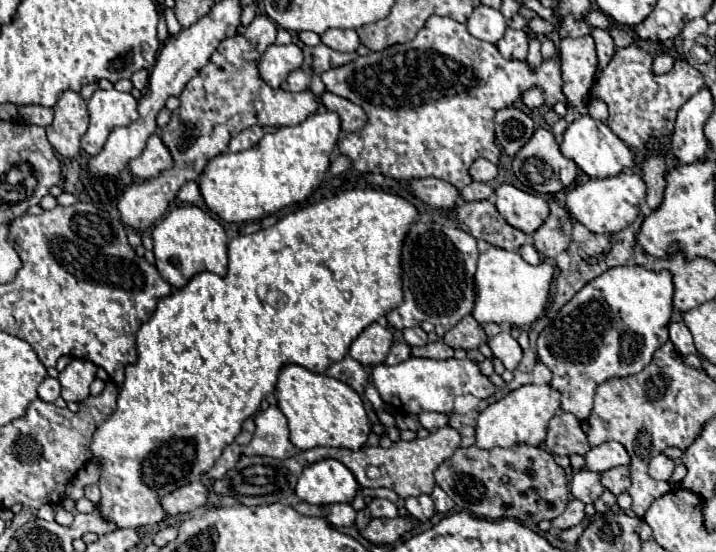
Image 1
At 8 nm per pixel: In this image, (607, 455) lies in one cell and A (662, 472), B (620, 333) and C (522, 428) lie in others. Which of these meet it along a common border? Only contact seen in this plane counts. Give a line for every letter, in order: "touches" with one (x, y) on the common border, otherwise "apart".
A: apart
B: apart
C: apart

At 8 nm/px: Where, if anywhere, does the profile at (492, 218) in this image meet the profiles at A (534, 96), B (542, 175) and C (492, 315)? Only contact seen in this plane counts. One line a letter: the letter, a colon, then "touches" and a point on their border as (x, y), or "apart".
A: apart
B: apart
C: touches (505, 248)

